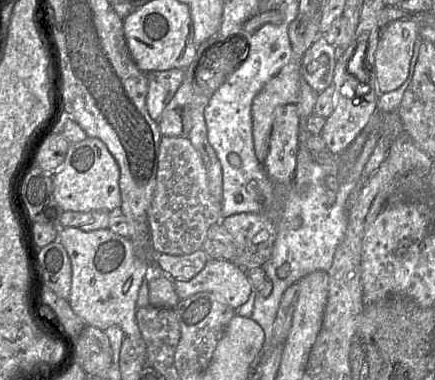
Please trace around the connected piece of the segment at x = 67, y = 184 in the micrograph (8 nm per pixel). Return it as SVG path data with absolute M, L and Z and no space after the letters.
M87 137L70 145L63 163L53 174L54 197L64 211L111 212L121 205L119 178L118 163L107 146L98 138Z

